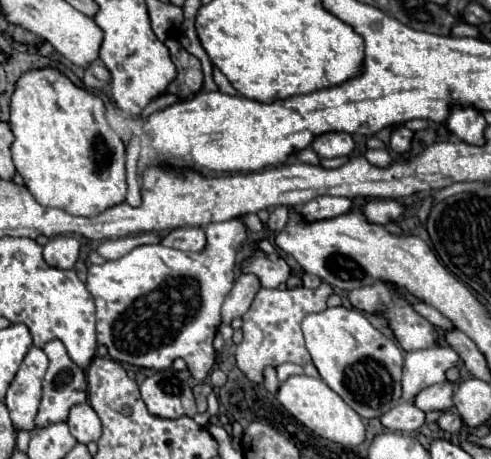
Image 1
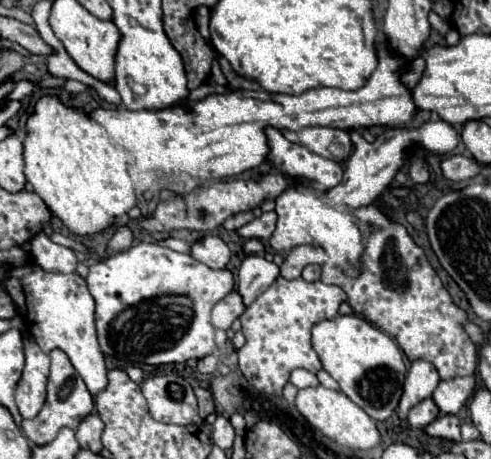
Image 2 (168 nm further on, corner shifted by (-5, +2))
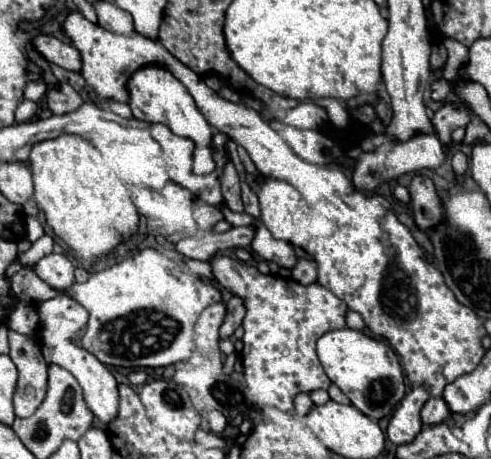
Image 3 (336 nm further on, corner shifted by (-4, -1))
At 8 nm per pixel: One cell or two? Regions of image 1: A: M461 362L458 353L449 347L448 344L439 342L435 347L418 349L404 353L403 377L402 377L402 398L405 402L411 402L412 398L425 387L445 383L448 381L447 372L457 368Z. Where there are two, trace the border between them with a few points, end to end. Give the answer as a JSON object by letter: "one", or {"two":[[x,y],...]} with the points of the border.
{"A":"one"}

